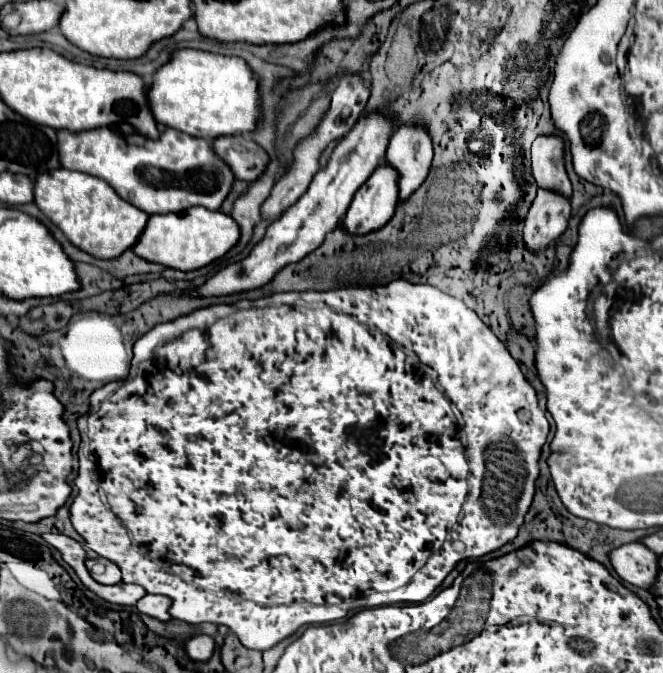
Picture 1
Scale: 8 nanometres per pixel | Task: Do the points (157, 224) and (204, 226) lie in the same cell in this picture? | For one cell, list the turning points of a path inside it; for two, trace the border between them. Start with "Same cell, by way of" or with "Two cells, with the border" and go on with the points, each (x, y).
Same cell, by way of (181, 229)

